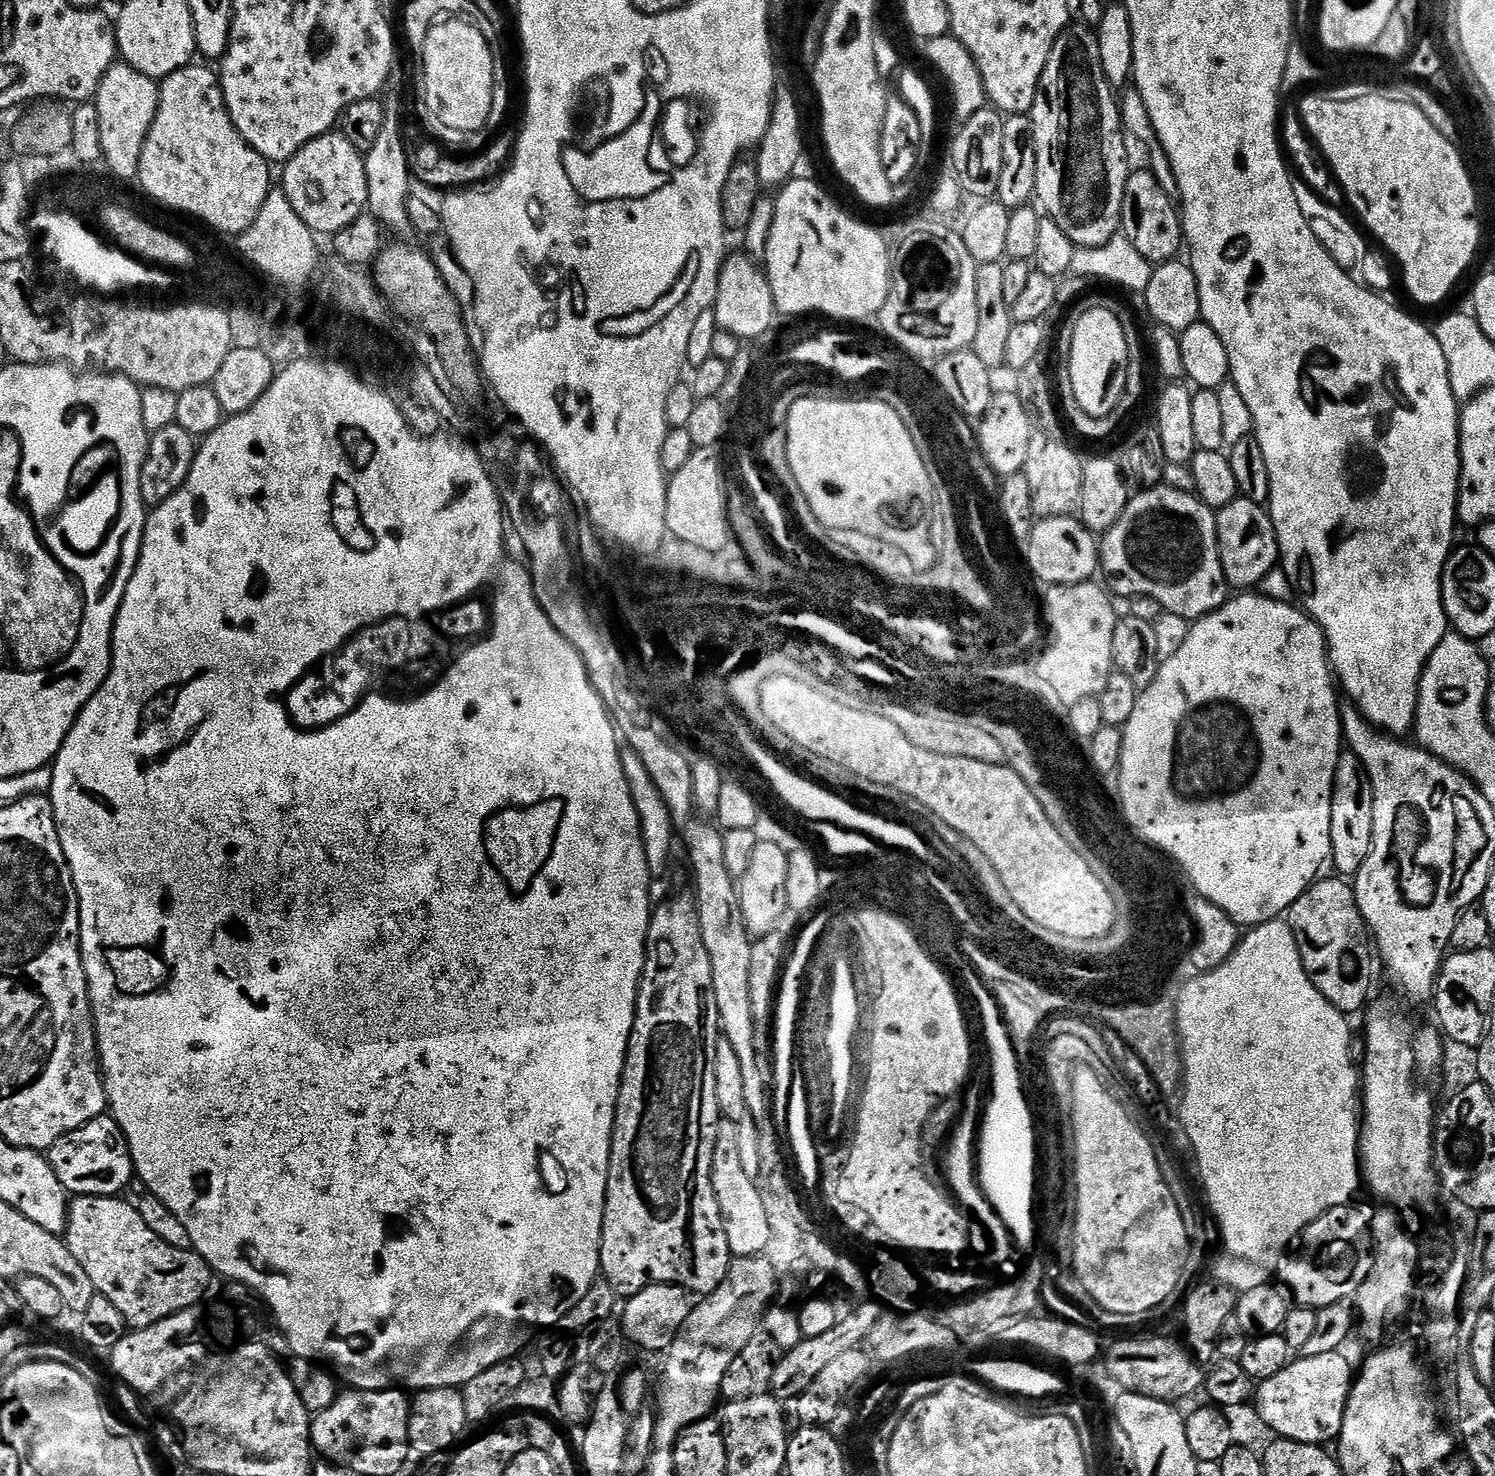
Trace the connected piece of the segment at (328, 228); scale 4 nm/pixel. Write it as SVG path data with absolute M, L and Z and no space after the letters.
M329 134L314 138L294 158L290 158L283 165L284 183L282 189L290 200L302 222L315 234L341 232L350 222L359 216L365 215L368 207L368 187L366 186L366 166L364 165L365 153L357 150L354 142L350 142L342 134Z

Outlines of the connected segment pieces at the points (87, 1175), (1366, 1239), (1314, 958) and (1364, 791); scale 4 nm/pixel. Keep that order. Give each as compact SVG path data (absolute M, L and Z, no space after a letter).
M105 1114L78 1126L78 1130L70 1130L70 1134L62 1134L54 1146L50 1146L46 1153L54 1174L58 1174L58 1182L62 1182L64 1191L77 1196L120 1196L123 1188L134 1180L132 1155L128 1149L126 1138L118 1126L118 1122L111 1115Z
M1356 1206L1329 1208L1300 1233L1294 1247L1287 1253L1289 1264L1288 1269L1287 1264L1283 1269L1282 1280L1301 1309L1319 1310L1355 1297L1360 1284L1366 1282L1370 1274L1373 1255L1369 1217L1364 1217Z
M1344 878L1324 879L1317 879L1290 905L1286 919L1298 942L1304 969L1312 985L1339 1012L1353 1014L1369 1003L1374 948L1370 943L1368 925L1358 910L1355 887Z
M1351 750L1341 751L1338 766L1332 783L1332 809L1330 810L1330 842L1332 854L1331 867L1336 867L1341 877L1352 878L1358 870L1362 870L1362 862L1370 858L1370 846L1374 846L1374 794L1368 771L1362 761Z

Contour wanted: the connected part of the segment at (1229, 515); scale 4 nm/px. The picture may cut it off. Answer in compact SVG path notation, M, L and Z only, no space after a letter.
M1237 498L1216 512L1216 533L1224 577L1233 589L1255 589L1262 582L1262 578L1266 578L1266 574L1270 574L1270 570L1277 567L1280 547L1274 522L1265 505Z

